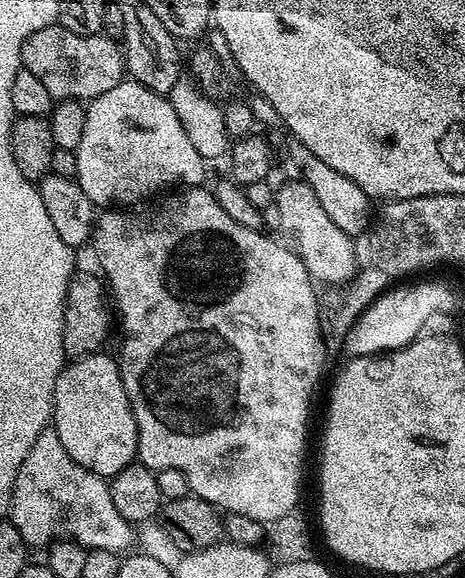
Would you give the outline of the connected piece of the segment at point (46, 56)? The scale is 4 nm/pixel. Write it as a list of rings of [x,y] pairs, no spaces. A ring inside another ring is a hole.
[[[59,24],[42,28],[27,38],[20,60],[23,69],[42,80],[54,100],[91,100],[102,96],[102,92],[110,92],[126,78],[125,56],[117,39],[107,38],[103,32],[78,36],[78,32],[70,32]]]

